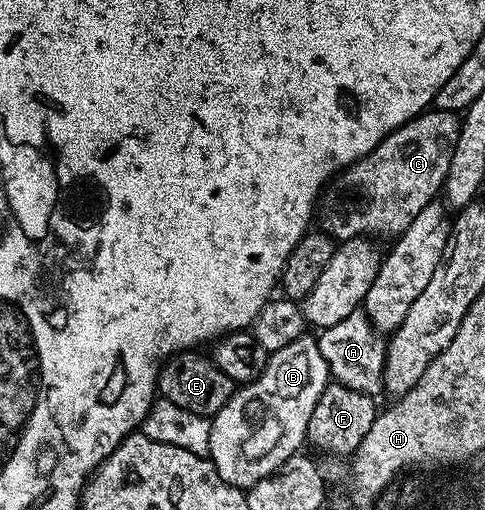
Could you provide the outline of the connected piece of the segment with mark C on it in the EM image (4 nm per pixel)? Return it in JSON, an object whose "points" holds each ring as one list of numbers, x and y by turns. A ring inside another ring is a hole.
{"points":[[428,109,386,135,369,154,343,168,323,188,317,204,318,230,327,232,336,241,376,237,375,235,402,235,405,229,409,229,409,225,413,225,417,213,421,213,425,205,436,202,437,196,442,192,449,173,449,161,453,161,460,122,460,116,454,111]]}

